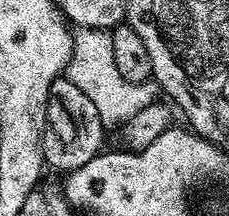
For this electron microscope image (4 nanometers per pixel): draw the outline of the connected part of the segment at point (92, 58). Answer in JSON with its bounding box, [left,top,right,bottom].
[66,28,158,129]

